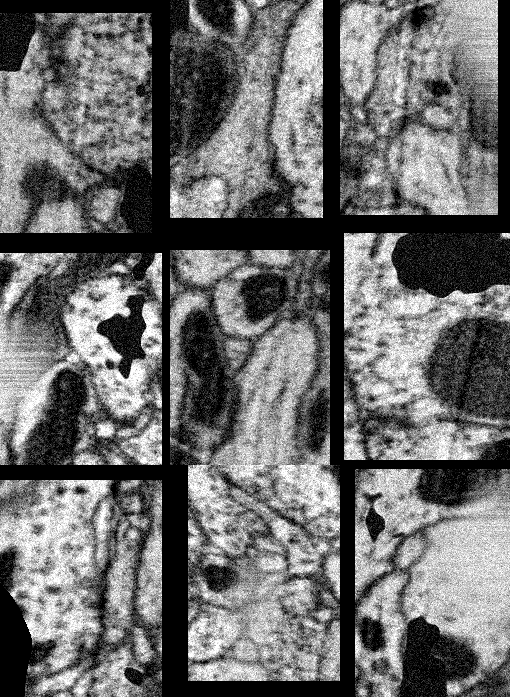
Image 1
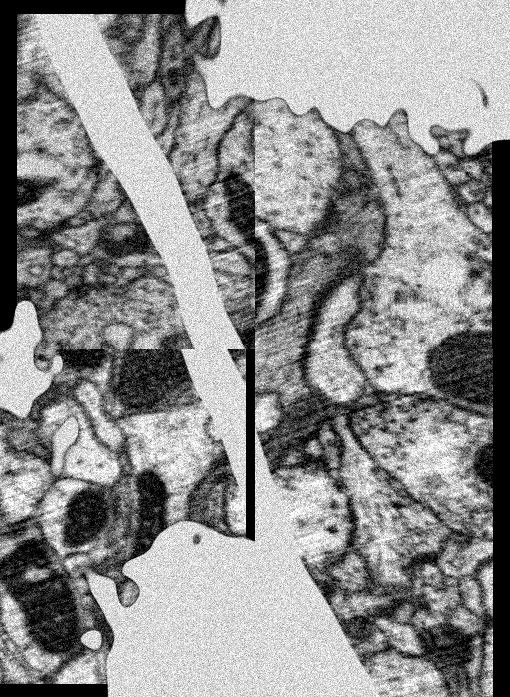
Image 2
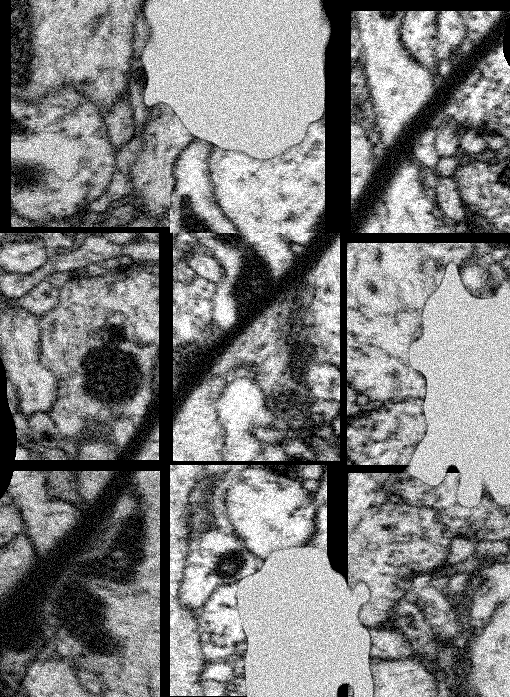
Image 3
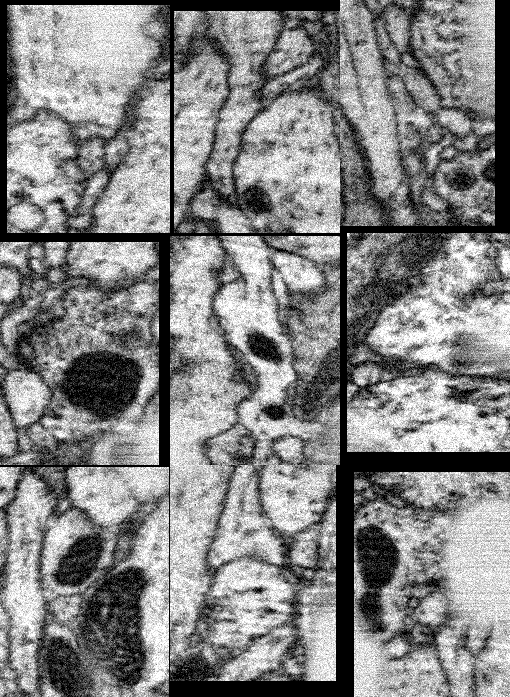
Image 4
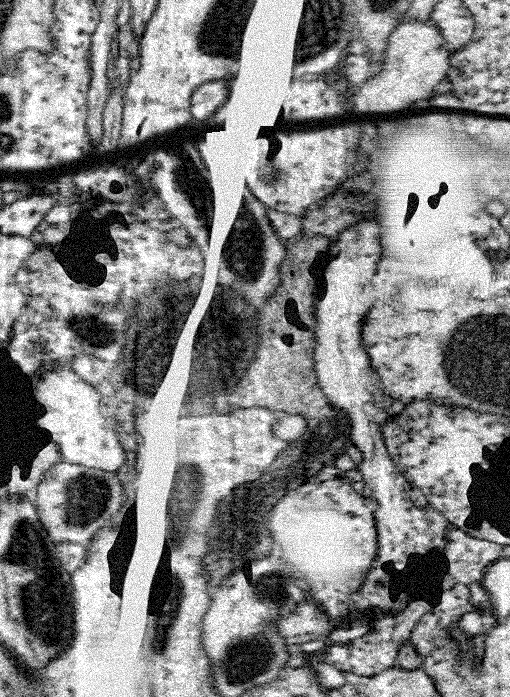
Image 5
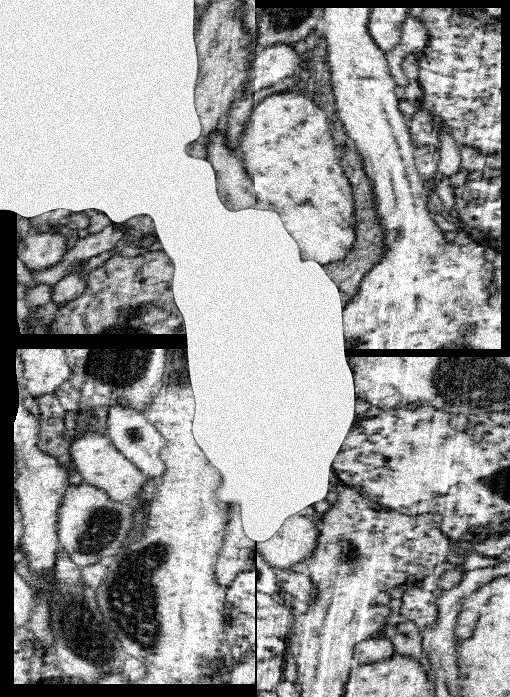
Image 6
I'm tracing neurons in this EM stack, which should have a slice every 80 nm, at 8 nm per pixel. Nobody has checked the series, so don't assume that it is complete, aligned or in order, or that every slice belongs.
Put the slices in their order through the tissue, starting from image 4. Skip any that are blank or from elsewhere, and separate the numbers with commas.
4, 6, 3, 2, 5, 1

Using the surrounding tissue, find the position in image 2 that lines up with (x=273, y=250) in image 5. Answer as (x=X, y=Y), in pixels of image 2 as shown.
(x=274, y=262)

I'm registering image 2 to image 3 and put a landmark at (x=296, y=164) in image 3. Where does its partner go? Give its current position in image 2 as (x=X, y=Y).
(x=291, y=142)

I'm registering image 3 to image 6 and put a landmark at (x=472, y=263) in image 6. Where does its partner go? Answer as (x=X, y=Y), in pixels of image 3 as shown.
(x=466, y=255)

